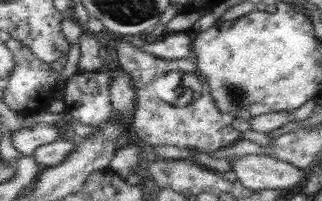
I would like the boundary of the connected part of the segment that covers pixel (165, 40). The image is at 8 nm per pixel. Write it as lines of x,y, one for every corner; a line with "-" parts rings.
172,32
153,41
153,44
141,45
137,49
169,60
189,59
194,57
194,36
188,32

